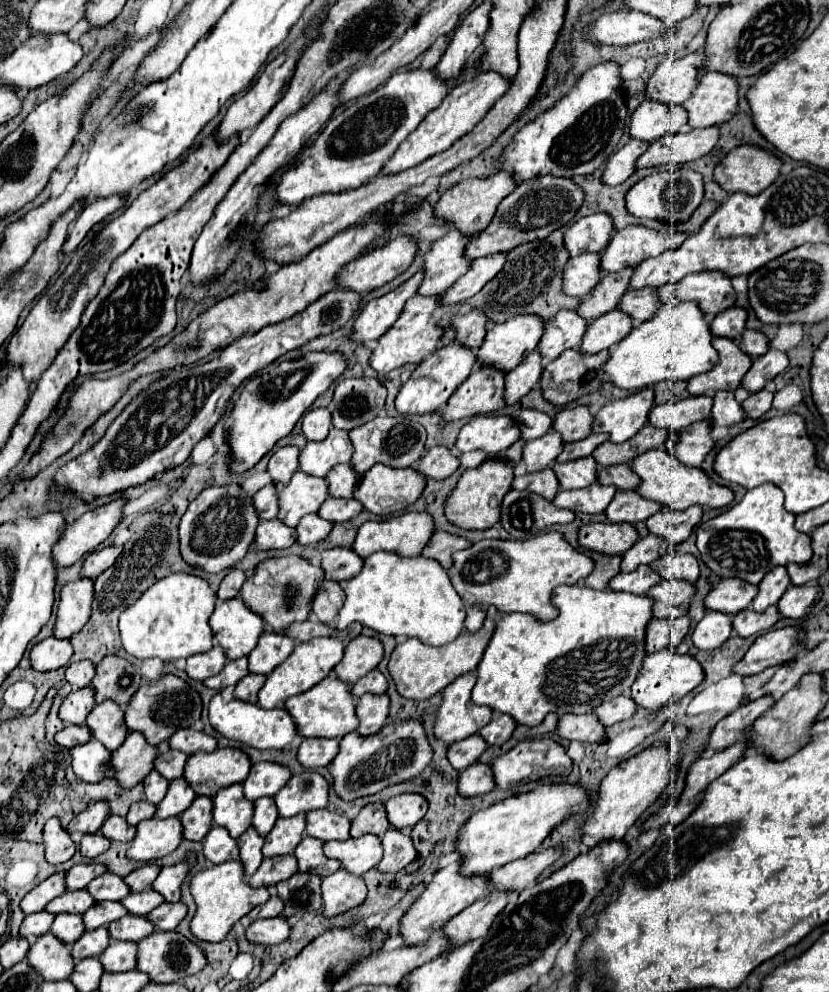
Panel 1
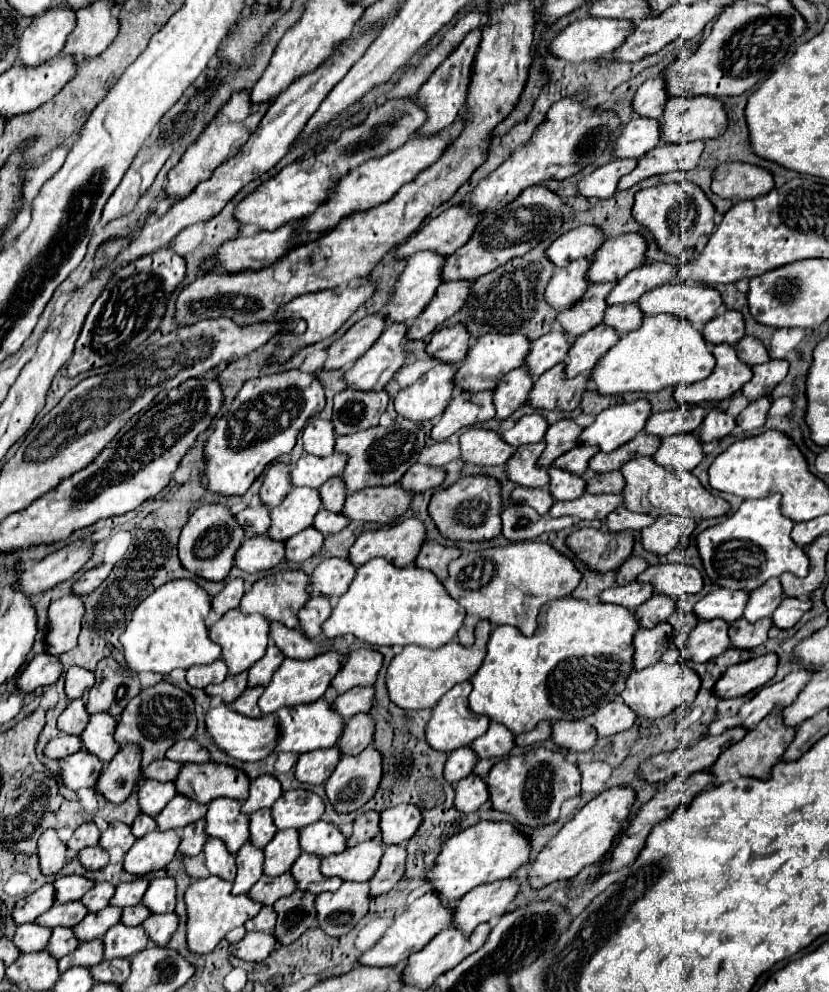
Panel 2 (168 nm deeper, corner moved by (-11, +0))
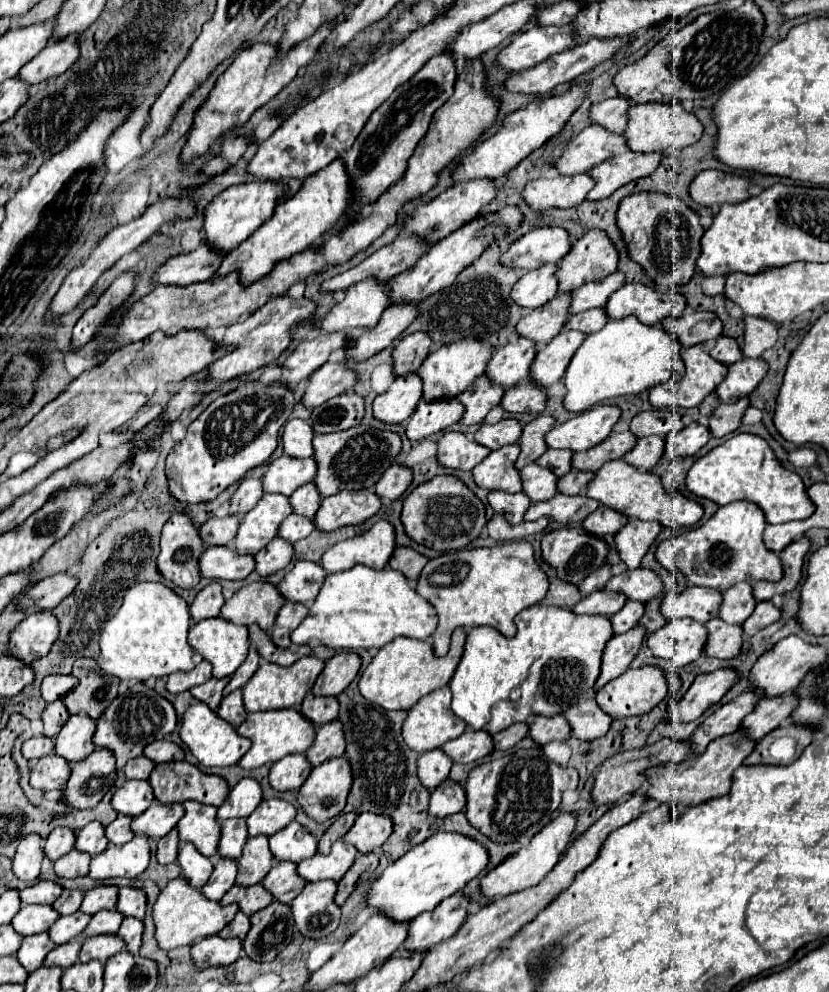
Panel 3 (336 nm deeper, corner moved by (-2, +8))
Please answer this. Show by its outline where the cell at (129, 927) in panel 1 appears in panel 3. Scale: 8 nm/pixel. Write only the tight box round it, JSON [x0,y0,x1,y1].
[79,935,125,963]

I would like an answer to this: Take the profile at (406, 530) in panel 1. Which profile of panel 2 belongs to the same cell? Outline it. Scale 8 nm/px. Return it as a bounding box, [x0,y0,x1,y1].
[348,517,424,567]

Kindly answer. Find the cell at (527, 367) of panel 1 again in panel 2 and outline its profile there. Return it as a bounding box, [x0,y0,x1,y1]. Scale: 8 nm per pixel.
[492,367,532,421]

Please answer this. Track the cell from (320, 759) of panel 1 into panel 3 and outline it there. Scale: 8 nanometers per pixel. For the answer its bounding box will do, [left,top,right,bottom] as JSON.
[269,753,313,791]

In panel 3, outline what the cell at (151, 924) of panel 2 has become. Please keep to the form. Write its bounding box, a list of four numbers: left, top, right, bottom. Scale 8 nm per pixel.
[117,917,143,955]

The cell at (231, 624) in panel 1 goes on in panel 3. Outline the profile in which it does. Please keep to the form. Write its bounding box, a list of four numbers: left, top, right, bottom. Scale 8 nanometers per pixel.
[189,617,249,677]

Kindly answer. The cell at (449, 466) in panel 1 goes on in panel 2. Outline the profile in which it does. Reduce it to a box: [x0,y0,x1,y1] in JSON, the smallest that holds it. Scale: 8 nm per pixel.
[400,463,444,495]

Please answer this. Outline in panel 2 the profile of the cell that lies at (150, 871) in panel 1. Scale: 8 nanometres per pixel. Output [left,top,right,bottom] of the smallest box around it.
[110,879,148,907]

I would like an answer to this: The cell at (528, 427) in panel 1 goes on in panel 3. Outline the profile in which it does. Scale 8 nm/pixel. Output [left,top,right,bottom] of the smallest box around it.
[475,417,523,449]

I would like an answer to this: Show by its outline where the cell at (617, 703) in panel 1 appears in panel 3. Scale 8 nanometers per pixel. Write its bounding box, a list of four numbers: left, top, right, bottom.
[567,699,613,741]

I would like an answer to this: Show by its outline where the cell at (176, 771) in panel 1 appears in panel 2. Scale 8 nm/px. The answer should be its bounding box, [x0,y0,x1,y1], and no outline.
[142,759,180,781]

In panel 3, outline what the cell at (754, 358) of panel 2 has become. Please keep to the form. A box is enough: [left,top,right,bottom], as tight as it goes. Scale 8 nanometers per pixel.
[711,335,743,365]

